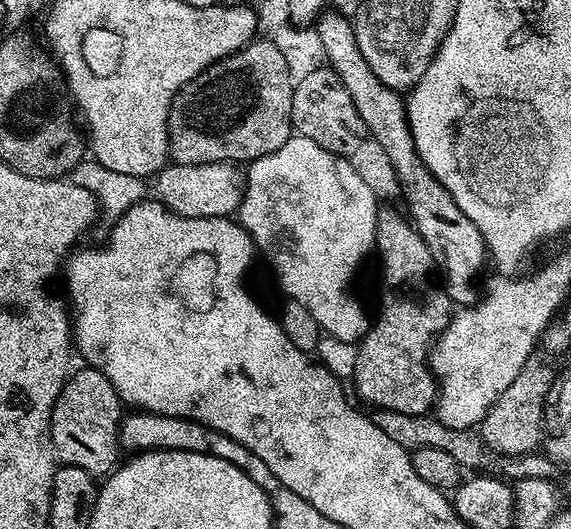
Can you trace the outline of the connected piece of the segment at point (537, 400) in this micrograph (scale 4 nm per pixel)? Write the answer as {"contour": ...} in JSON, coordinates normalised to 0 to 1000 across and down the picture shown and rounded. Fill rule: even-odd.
{"contour":[[[935,671],[926,677],[909,709],[902,709],[898,722],[888,730],[888,739],[867,754],[867,762],[855,773],[853,784],[839,805],[839,822],[851,847],[876,862],[912,862],[935,854],[951,830],[954,749],[961,737],[961,722],[972,705],[965,701]]]}

